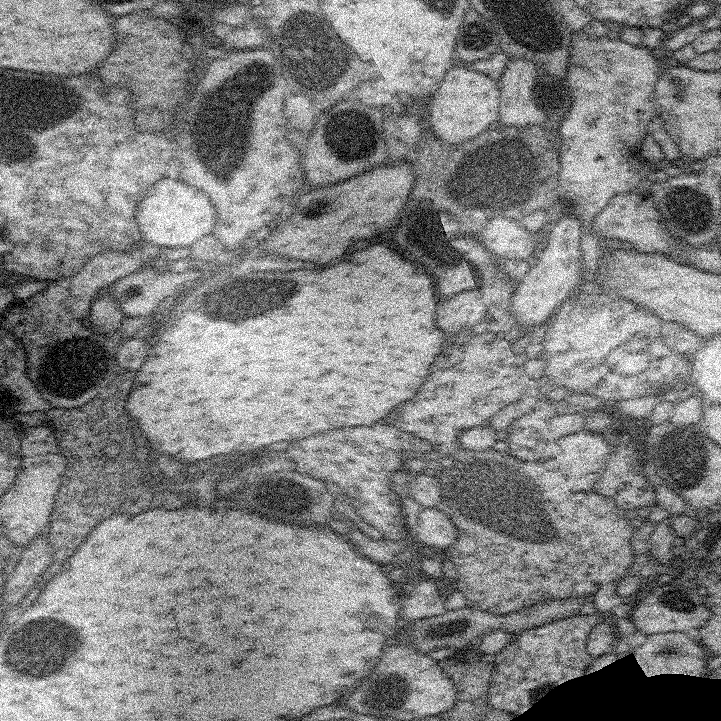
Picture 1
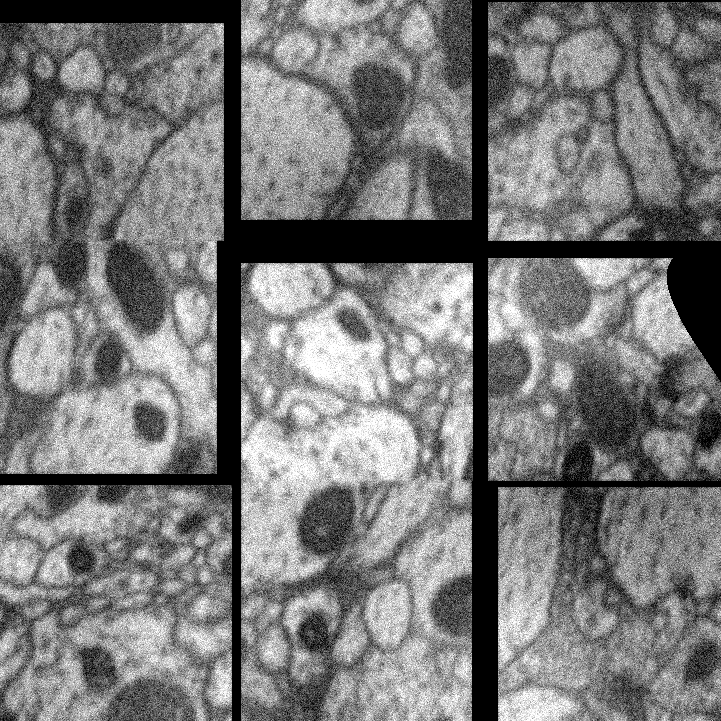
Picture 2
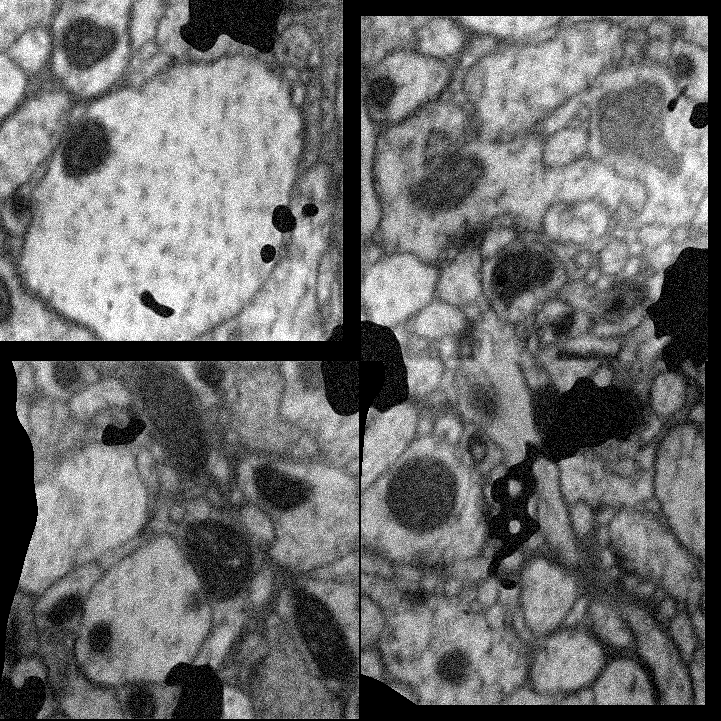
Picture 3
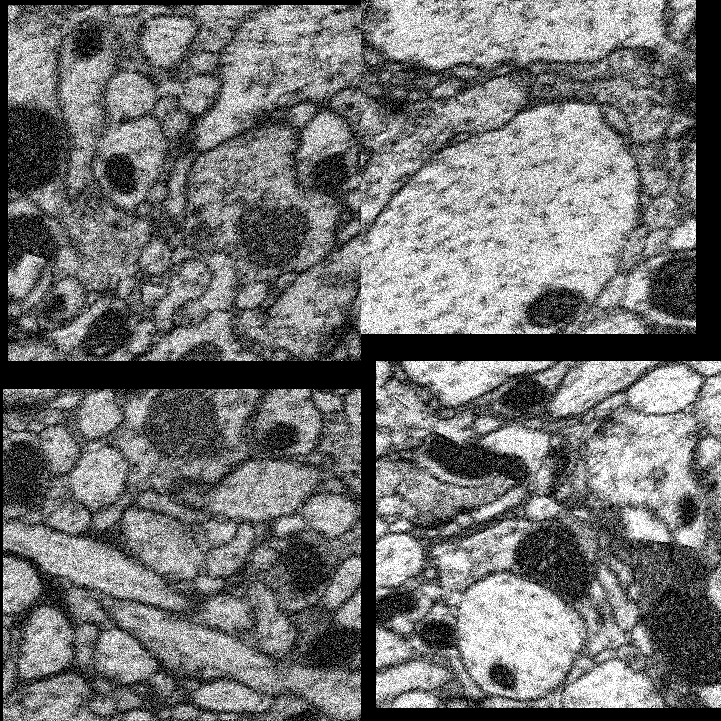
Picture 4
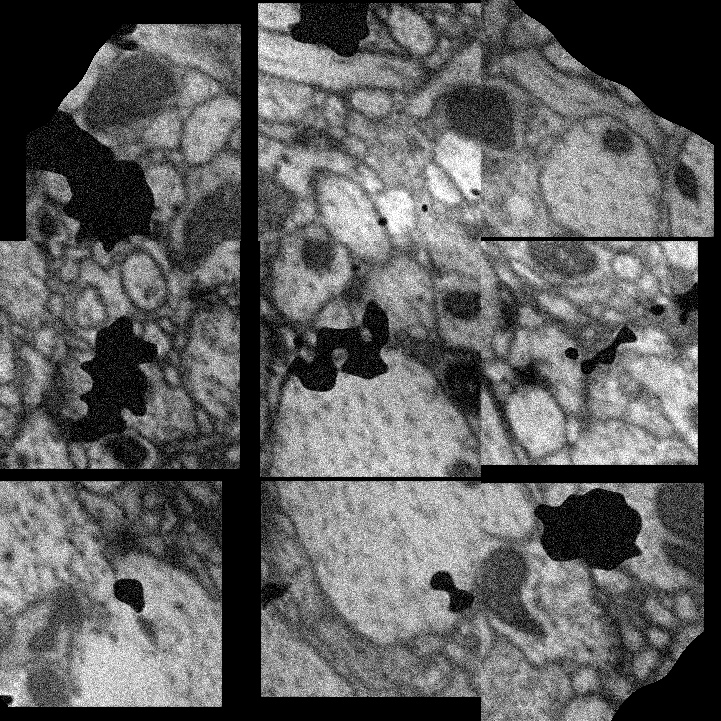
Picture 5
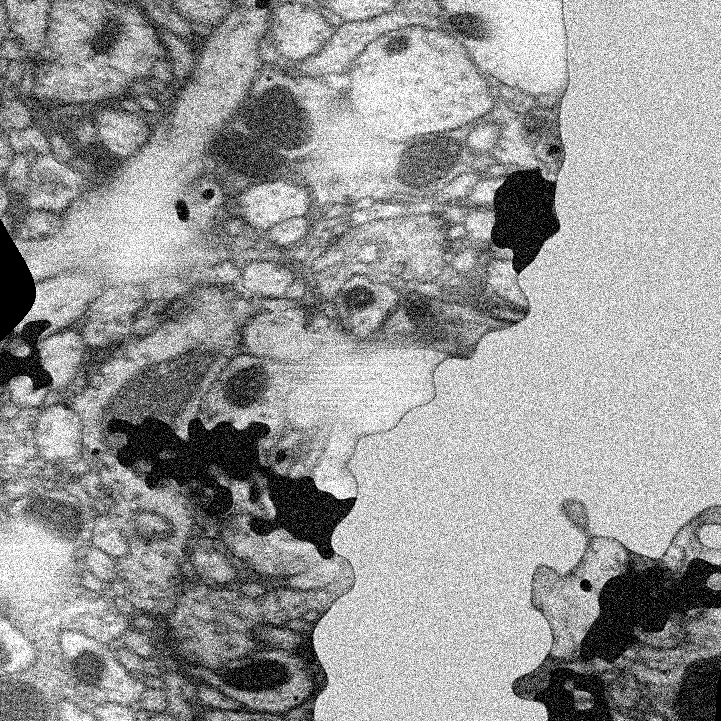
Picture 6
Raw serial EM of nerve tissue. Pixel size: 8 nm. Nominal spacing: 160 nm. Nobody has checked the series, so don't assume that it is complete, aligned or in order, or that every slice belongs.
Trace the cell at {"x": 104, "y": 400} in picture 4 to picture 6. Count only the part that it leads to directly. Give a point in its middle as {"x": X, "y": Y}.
{"x": 58, "y": 435}

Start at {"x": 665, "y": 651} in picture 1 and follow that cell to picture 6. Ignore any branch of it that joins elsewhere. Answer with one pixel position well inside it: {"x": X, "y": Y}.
{"x": 120, "y": 719}

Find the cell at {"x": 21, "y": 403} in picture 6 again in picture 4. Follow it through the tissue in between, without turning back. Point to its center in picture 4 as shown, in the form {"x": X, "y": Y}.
{"x": 62, "y": 453}

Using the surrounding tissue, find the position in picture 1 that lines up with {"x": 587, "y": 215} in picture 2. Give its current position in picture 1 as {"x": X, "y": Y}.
{"x": 563, "y": 340}

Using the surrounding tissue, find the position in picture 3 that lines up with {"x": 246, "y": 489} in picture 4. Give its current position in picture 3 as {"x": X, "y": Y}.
{"x": 680, "y": 464}

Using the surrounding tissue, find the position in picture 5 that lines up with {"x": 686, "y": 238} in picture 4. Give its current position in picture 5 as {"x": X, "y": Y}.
{"x": 482, "y": 622}

